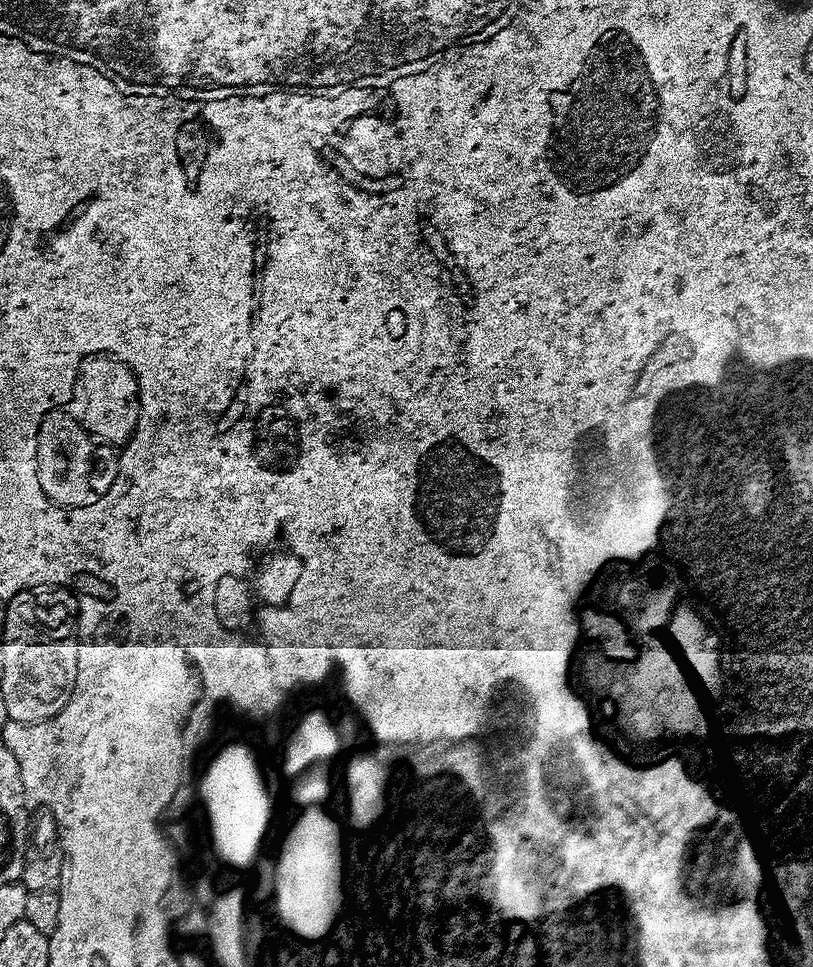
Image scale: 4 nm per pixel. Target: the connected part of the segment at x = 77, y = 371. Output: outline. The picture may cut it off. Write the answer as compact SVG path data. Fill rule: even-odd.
M80 352L80 368L72 368L72 376L78 376L72 410L82 422L110 440L122 440L126 434L132 436L132 430L136 428L136 405L142 398L142 390L136 388L136 379L126 372L126 366L114 362L114 352Z

